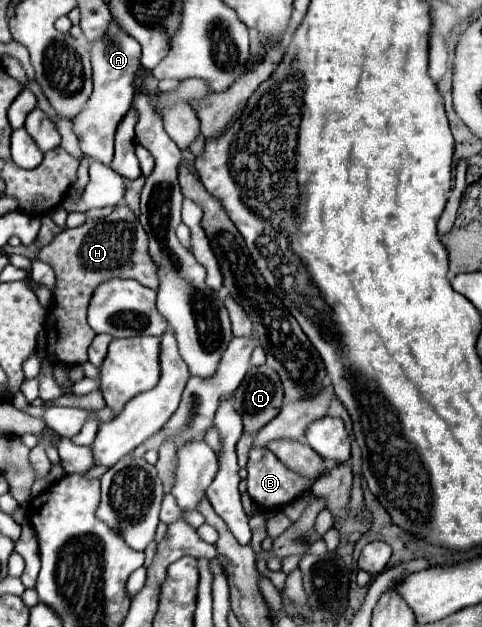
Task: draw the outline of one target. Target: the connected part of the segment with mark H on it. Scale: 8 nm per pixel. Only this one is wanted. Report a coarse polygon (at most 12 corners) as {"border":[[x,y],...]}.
{"border":[[129,206],[63,230],[37,254],[55,270],[49,364],[83,364],[95,288],[157,290]]}

